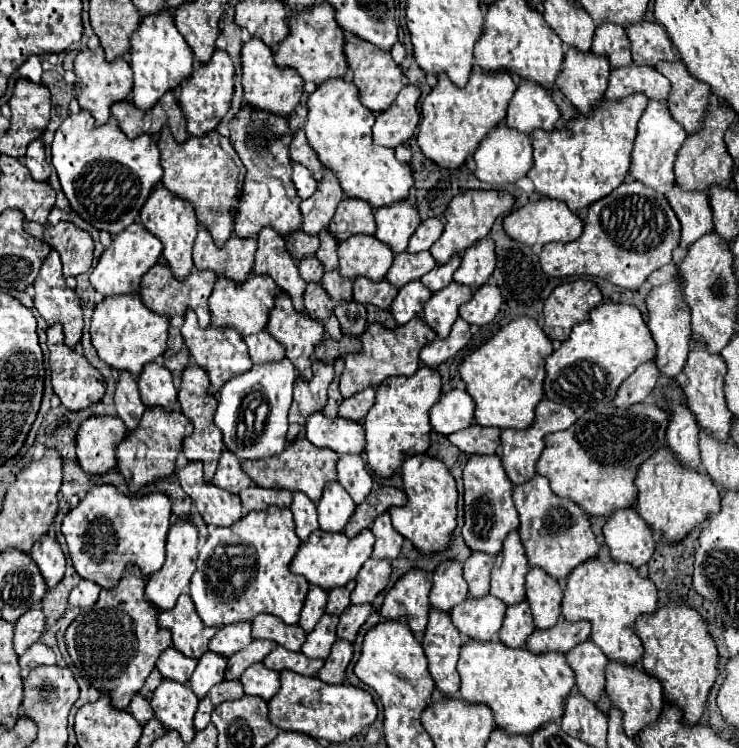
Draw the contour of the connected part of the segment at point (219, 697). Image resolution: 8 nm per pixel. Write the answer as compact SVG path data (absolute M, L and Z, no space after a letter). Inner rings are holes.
M221 681L219 685L215 685L207 697L199 703L199 709L195 713L195 729L201 731L209 725L209 715L213 711L215 705L223 703L223 701L231 701L231 699L239 699L243 695L243 685L241 681Z

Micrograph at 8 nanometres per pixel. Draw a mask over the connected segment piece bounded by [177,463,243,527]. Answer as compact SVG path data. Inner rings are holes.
M189 463L187 467L179 469L177 479L183 491L193 499L199 515L207 525L229 527L243 517L243 507L237 495L203 481L201 463Z

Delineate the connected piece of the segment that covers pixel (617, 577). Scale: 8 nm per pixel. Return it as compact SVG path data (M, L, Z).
M597 559L587 561L573 569L567 579L561 615L569 623L589 621L591 641L605 653L609 661L623 665L637 665L643 659L641 639L635 635L633 625L639 615L653 615L657 611L657 589L653 581L641 577L631 565L615 561L601 563Z

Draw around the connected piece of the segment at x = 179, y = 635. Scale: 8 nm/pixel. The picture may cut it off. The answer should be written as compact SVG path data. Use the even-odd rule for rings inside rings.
M181 595L169 613L159 613L159 625L171 631L173 647L191 659L199 659L207 651L211 637L219 631L203 625L187 595Z

